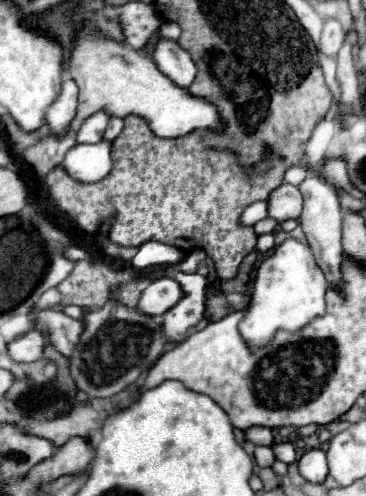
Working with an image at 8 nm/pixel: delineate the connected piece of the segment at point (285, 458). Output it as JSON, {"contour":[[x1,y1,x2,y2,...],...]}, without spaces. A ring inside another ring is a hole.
{"contour":[[278,443,278,445,272,445,272,449,274,449,276,459,282,461,282,463,286,463,286,465,290,465,290,463,296,461,296,451,294,451,292,443]]}

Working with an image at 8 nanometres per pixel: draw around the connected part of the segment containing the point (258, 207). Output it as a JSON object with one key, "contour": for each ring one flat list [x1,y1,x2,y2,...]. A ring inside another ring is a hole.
{"contour":[[256,201,250,207,246,207,240,221,242,221,242,225,254,225,266,217,268,217,268,201]]}

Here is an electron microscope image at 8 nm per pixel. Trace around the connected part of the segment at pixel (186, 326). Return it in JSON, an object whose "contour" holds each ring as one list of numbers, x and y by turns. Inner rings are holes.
{"contour":[[176,273,174,279,180,283,184,297,162,315,162,325,166,339,178,343,204,317,208,279,198,273]]}

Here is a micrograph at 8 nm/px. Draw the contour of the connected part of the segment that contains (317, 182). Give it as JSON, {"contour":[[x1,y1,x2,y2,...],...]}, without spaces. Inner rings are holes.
{"contour":[[308,175,300,185,298,185,302,197,304,197,304,211,300,215,300,225,306,233,308,245,316,257,316,263,320,265,320,269,324,271,326,279,330,281,330,285,338,285,342,281,340,275,340,261,342,261,342,207,340,207,340,197,336,193,336,189,324,181,318,175]]}

